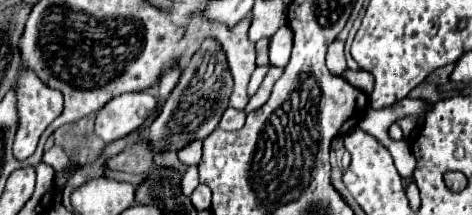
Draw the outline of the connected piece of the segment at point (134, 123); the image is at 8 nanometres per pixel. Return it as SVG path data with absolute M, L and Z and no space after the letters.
M150 92L120 94L98 110L94 130L104 142L112 142L140 128L154 114L154 108L156 98Z

